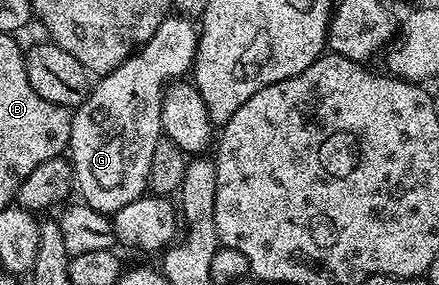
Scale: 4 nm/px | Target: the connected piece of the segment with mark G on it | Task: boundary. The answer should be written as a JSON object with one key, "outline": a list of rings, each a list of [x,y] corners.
{"outline":[[[169,16],[158,32],[114,72],[103,75],[88,91],[88,99],[75,107],[67,153],[75,189],[90,208],[103,211],[104,202],[123,204],[145,197],[149,189],[154,144],[162,137],[160,113],[166,84],[183,79],[196,59],[198,26],[191,18]]]}

